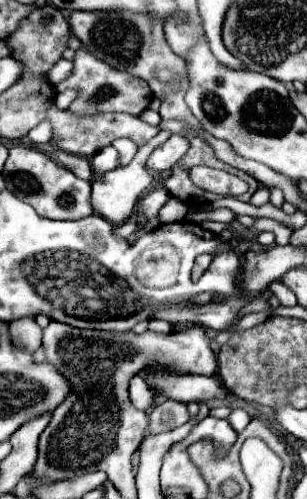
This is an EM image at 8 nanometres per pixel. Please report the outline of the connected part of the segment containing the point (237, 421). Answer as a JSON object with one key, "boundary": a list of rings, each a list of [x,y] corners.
{"boundary":[[[237,408],[237,410],[233,410],[233,412],[229,414],[229,418],[227,418],[227,420],[229,420],[229,424],[235,428],[235,432],[237,432],[237,434],[239,434],[239,432],[243,432],[243,428],[251,422],[249,414],[247,414],[245,410],[239,410],[239,408]]]}

